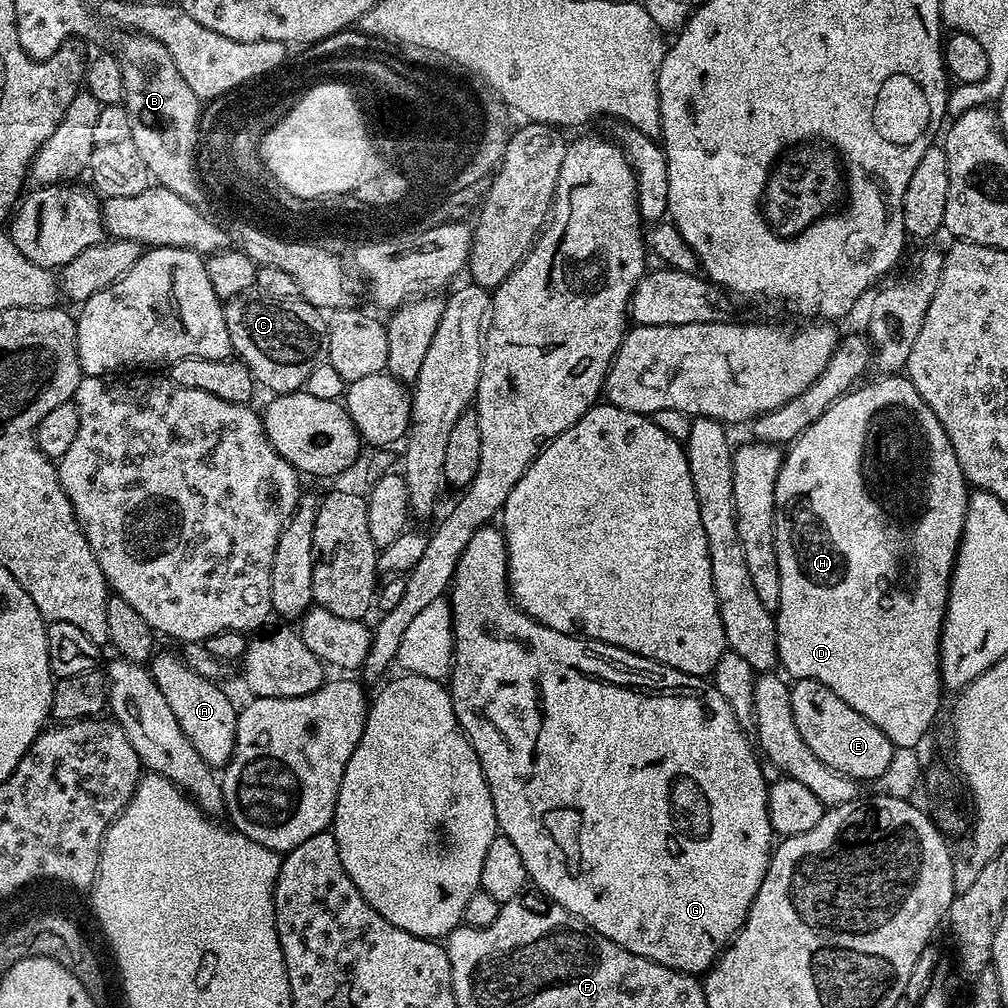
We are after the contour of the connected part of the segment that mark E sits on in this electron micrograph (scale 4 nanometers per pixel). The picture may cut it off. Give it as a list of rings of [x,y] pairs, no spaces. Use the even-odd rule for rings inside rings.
[[[797,680],[791,685],[791,690],[790,706],[794,710],[794,726],[798,726],[798,734],[802,734],[806,746],[810,746],[810,750],[814,750],[814,754],[818,754],[818,758],[822,758],[826,766],[857,782],[863,780],[876,782],[882,774],[886,774],[886,766],[890,766],[894,759],[894,746],[890,738],[886,738],[886,734],[882,734],[882,730],[874,726],[874,722],[858,714],[854,706],[846,706],[846,702],[842,702],[842,698],[834,694],[834,690],[822,686],[822,682],[817,680]]]

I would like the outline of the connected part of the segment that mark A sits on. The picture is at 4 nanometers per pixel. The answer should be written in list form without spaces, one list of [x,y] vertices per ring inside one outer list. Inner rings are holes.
[[[157,651],[150,661],[150,671],[170,710],[174,710],[174,718],[178,726],[182,726],[182,734],[190,738],[190,746],[198,750],[200,759],[205,760],[209,768],[223,769],[234,754],[237,705],[232,705],[231,698],[220,689],[217,681],[202,678],[202,674],[196,674],[186,666],[183,655]]]

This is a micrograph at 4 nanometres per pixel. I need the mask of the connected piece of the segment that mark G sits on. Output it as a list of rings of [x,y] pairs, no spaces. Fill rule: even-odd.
[[[485,526],[479,528],[470,538],[470,542],[460,555],[460,561],[456,566],[456,572],[452,575],[450,585],[450,603],[452,605],[452,623],[450,631],[454,641],[454,651],[452,654],[452,670],[450,673],[450,691],[452,694],[452,705],[454,714],[460,723],[460,729],[468,736],[472,744],[474,754],[478,754],[478,762],[482,766],[482,774],[490,786],[490,798],[494,802],[494,814],[496,815],[497,829],[510,842],[514,842],[518,854],[522,854],[522,866],[526,866],[528,879],[534,885],[537,884],[539,891],[547,899],[553,900],[558,906],[562,906],[570,914],[574,914],[586,926],[590,926],[598,934],[610,938],[618,946],[622,946],[630,954],[638,954],[647,960],[658,962],[662,966],[674,969],[675,972],[686,972],[689,974],[704,974],[720,958],[720,953],[732,943],[740,927],[746,922],[750,906],[762,886],[762,878],[766,878],[768,864],[772,860],[772,849],[774,847],[774,833],[770,814],[768,813],[768,790],[770,784],[763,778],[761,761],[754,751],[753,741],[744,733],[745,729],[740,724],[738,718],[731,709],[730,703],[719,693],[718,689],[711,683],[706,682],[703,676],[691,676],[685,672],[674,670],[665,664],[659,664],[653,660],[648,660],[644,656],[635,656],[633,652],[627,652],[621,648],[615,648],[612,644],[602,644],[599,640],[589,640],[579,636],[567,636],[564,632],[554,630],[545,624],[539,624],[533,616],[527,616],[521,608],[517,608],[512,593],[508,590],[508,548],[504,545],[504,533],[499,527]]]

